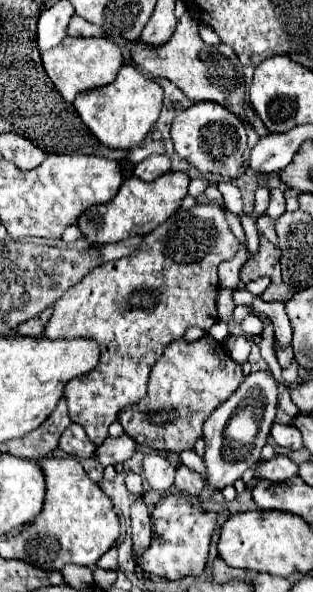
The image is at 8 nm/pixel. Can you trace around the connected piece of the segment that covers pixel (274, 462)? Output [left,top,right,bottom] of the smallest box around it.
[253,456,297,482]

